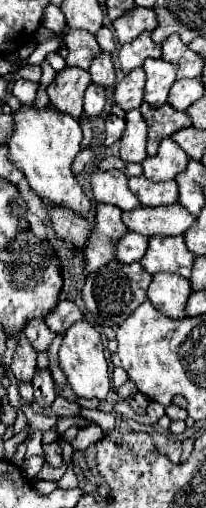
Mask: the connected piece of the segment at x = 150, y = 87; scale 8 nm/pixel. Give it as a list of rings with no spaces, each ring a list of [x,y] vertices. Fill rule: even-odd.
[[[147,59],[143,63],[143,71],[147,77],[143,101],[157,109],[167,101],[167,93],[175,83],[175,65],[163,59]]]

